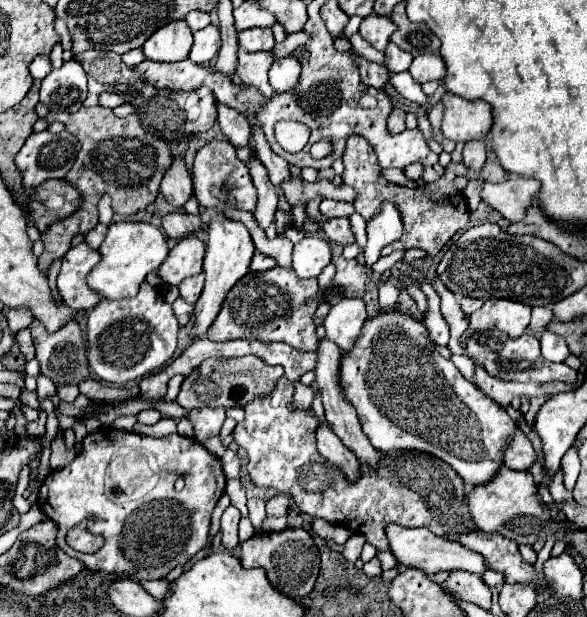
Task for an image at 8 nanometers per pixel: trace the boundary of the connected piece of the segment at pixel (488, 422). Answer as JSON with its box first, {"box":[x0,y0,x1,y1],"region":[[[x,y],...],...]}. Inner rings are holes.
{"box":[340,314,518,486],"region":[[[378,314],[368,318],[358,344],[344,354],[340,364],[340,380],[348,400],[354,404],[362,430],[370,438],[370,444],[378,450],[420,450],[434,454],[448,462],[468,486],[488,484],[500,470],[504,462],[504,448],[512,442],[514,432],[518,430],[516,422],[488,398],[476,384],[466,380],[456,366],[438,356],[428,340],[428,330],[422,322],[414,320],[408,314]]]}

